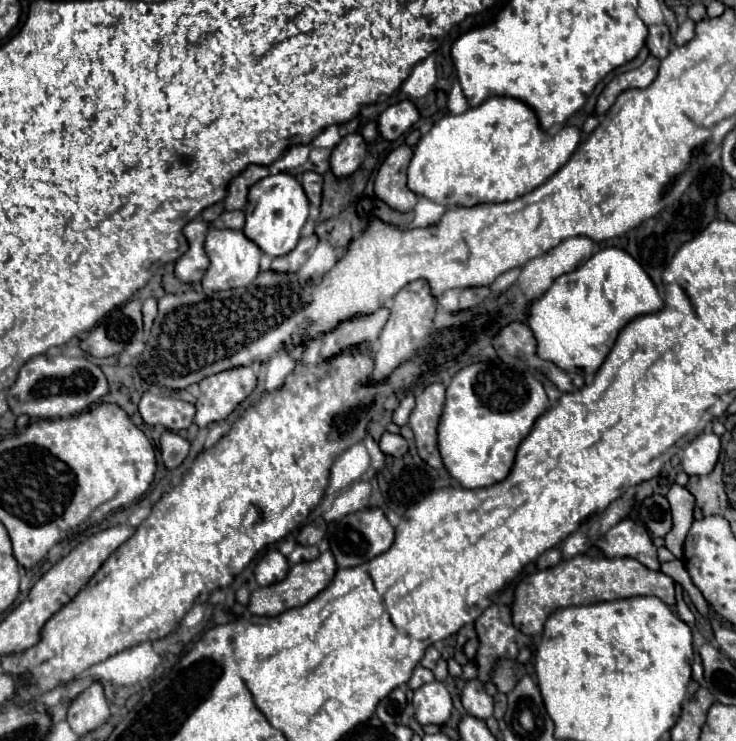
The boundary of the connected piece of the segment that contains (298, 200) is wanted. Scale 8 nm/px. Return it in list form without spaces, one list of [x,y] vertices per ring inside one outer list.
[[[280,172],[274,176],[270,174],[262,178],[258,184],[254,184],[254,188],[250,188],[246,208],[254,208],[254,212],[246,214],[244,234],[250,240],[254,240],[262,252],[270,256],[284,256],[300,240],[300,230],[308,218],[308,206],[310,204],[306,200],[306,194],[302,192],[300,182],[292,174],[288,172]]]

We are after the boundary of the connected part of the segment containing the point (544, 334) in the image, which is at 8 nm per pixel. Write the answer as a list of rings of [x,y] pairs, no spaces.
[[[602,248],[580,268],[562,274],[530,306],[528,326],[538,342],[538,356],[566,372],[596,372],[618,332],[636,316],[658,312],[664,306],[644,268],[620,248]]]

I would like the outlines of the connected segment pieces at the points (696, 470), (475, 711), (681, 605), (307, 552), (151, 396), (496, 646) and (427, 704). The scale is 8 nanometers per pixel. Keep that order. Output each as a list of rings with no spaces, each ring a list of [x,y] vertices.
[[[698,434],[682,454],[682,470],[688,476],[710,474],[718,462],[720,438],[716,434]]]
[[[470,680],[466,682],[464,690],[462,690],[462,704],[466,708],[468,714],[486,720],[492,716],[494,712],[494,704],[492,704],[492,696],[486,692],[484,684],[480,680]]]
[[[680,584],[675,585],[675,592],[676,592],[676,605],[675,605],[675,610],[678,613],[679,617],[681,620],[684,620],[684,622],[686,622],[688,625],[690,625],[691,627],[694,625],[695,623],[695,617],[693,615],[693,613],[690,611],[689,607],[687,606],[687,604],[684,602],[683,600],[683,589],[682,586],[680,586]]]
[[[296,544],[294,552],[288,556],[290,564],[298,564],[298,562],[308,562],[308,560],[314,560],[318,556],[318,548],[316,546],[302,546],[302,544]]]
[[[146,392],[138,404],[140,416],[150,426],[164,426],[172,432],[186,430],[194,422],[196,408],[190,402],[184,402],[180,398],[170,398],[154,392]]]
[[[490,606],[476,620],[476,632],[480,640],[480,650],[476,656],[478,678],[482,682],[490,680],[492,662],[496,658],[516,658],[518,650],[532,642],[530,636],[522,634],[512,626],[510,606]]]
[[[434,680],[424,684],[422,688],[414,690],[414,708],[416,720],[420,724],[444,724],[452,712],[452,698],[450,692],[444,688],[442,682]]]

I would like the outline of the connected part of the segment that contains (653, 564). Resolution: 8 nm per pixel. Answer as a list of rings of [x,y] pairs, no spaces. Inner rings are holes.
[[[626,518],[612,526],[596,546],[606,552],[608,558],[634,558],[650,570],[660,570],[660,562],[656,558],[656,546],[652,537],[641,522]]]

